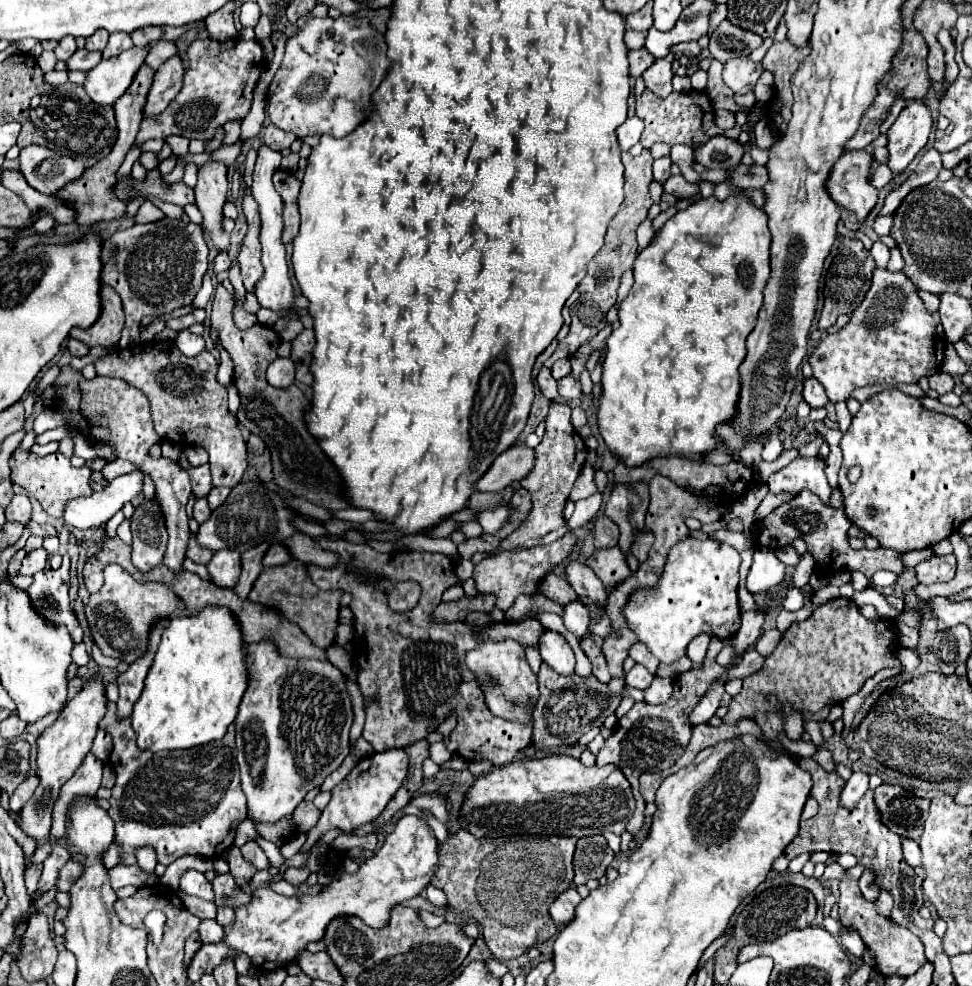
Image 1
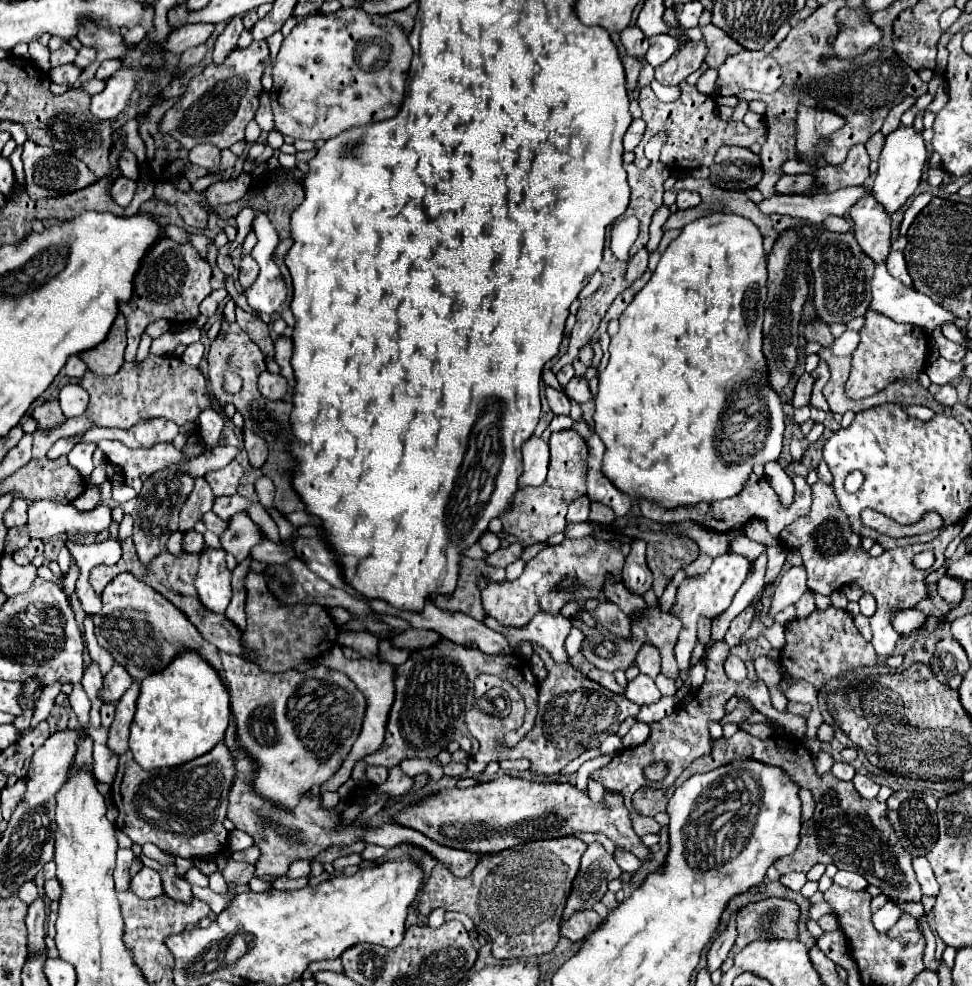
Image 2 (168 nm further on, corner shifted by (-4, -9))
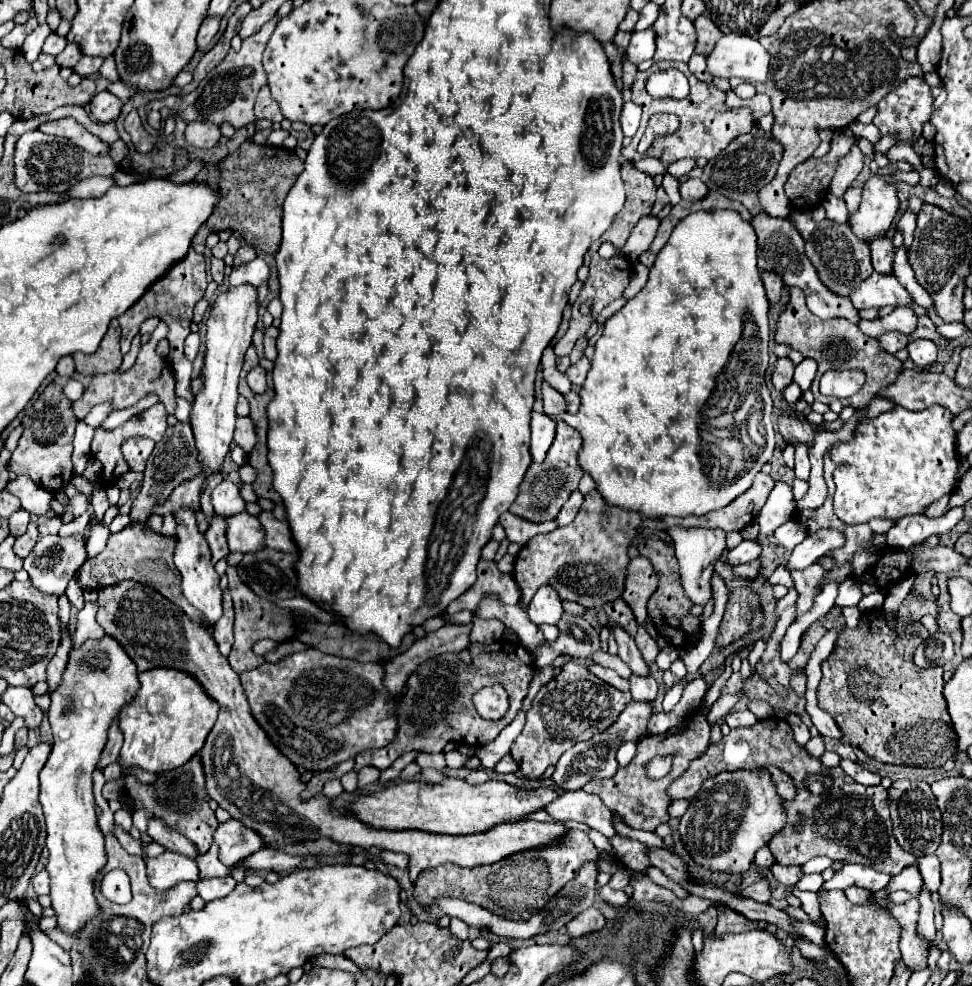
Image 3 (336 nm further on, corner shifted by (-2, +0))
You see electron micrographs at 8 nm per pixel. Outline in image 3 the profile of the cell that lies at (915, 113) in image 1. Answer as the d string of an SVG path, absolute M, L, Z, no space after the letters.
M870 178L864 186L862 200L856 212L848 214L846 224L852 232L870 244L872 238L880 238L888 232L898 210L898 198L894 182L886 182L882 178Z

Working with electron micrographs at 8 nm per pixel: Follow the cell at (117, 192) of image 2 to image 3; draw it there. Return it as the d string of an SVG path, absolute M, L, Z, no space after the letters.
M88 178L80 184L74 184L72 190L68 190L68 198L92 198L102 196L110 186L114 186L112 178Z

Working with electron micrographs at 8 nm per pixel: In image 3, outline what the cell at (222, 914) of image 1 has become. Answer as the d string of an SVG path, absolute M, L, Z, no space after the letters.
M166 850L156 858L148 858L146 868L148 868L148 882L156 890L170 890L182 881L198 881L196 862L170 850Z

